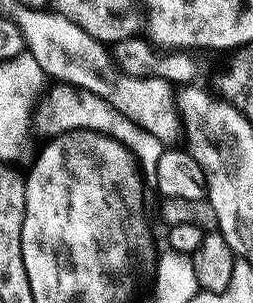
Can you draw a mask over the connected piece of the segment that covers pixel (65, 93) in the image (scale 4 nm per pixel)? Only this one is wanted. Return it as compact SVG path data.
M56 84L49 92L45 93L46 106L52 113L54 130L65 132L68 130L95 130L101 134L106 134L109 138L114 138L122 142L133 151L143 167L153 168L160 160L164 149L164 142L154 135L150 135L144 128L138 127L130 119L126 119L116 108L110 106L100 96L94 95L91 91L81 90L75 86Z

